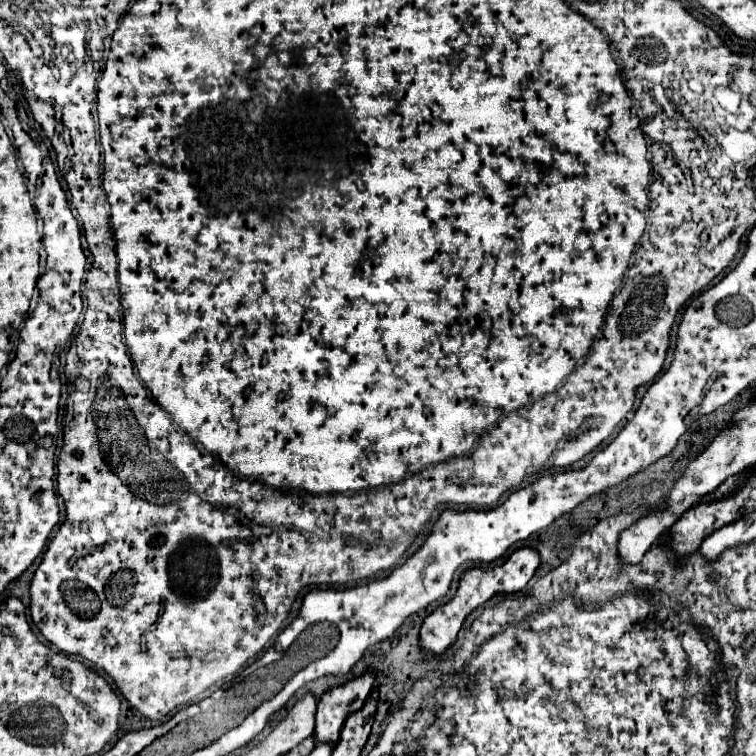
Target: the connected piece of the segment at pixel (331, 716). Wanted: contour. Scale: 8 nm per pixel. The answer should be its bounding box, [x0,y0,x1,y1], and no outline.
[314,671,374,743]

